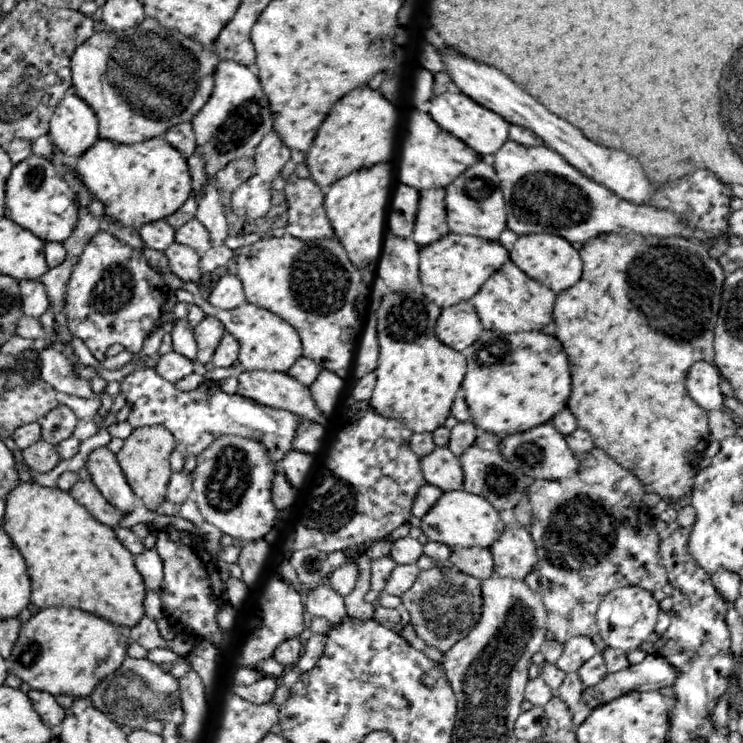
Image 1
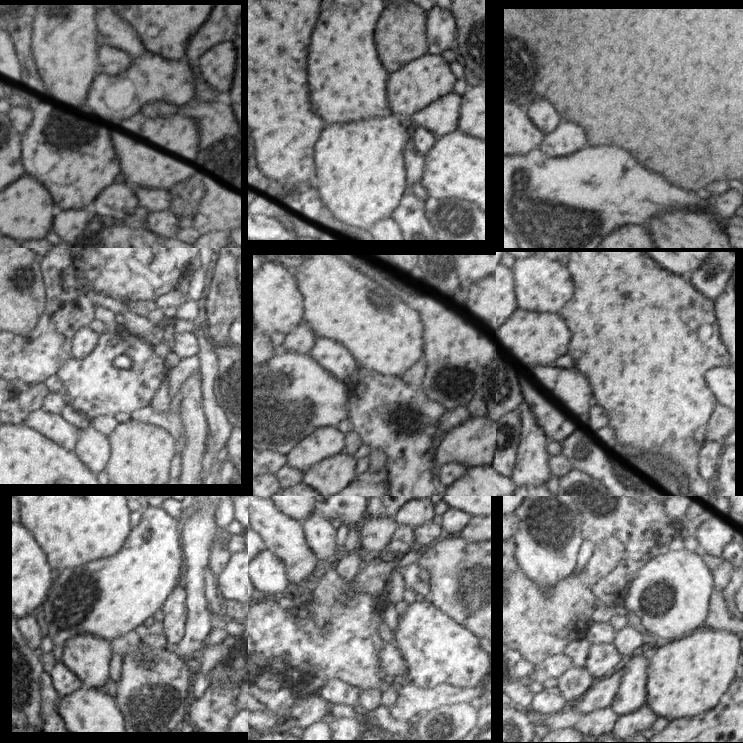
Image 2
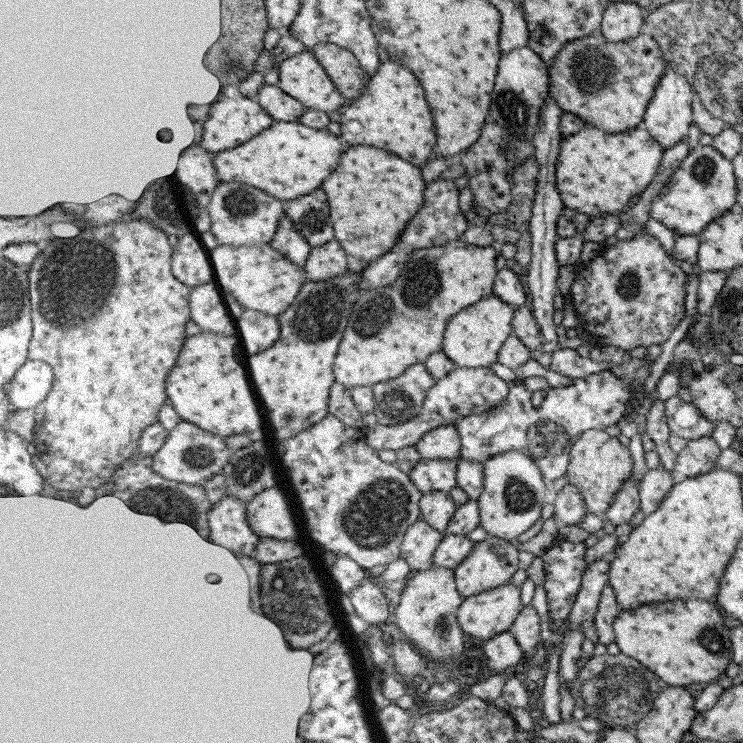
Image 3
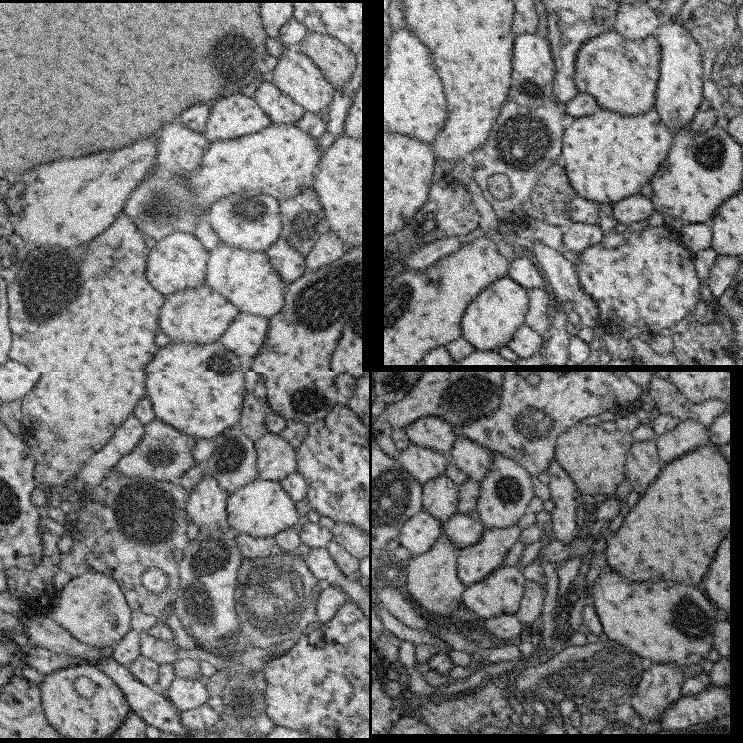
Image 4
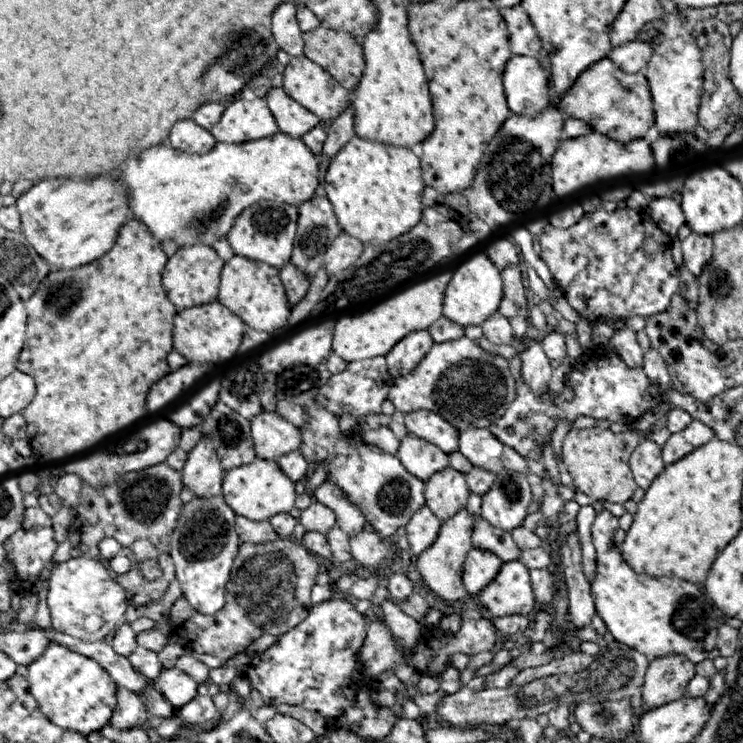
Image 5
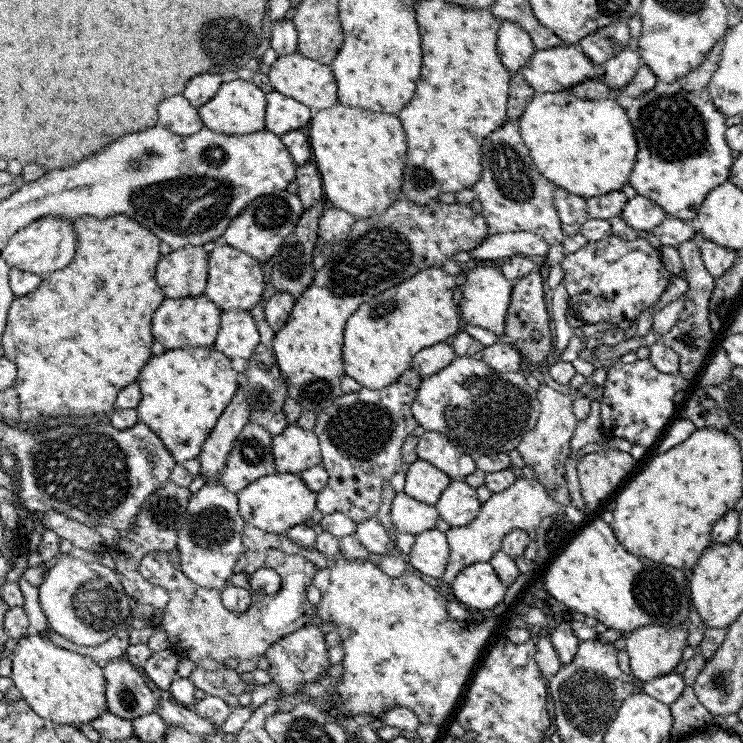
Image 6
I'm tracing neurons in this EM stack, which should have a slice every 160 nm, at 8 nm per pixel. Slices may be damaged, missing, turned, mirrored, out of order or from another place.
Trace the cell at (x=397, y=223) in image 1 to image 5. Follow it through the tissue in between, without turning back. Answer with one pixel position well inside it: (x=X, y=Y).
(x=319, y=228)

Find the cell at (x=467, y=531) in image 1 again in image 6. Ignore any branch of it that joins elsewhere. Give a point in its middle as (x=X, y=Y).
(x=279, y=502)

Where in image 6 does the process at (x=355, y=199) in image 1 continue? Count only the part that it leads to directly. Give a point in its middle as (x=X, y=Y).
(x=362, y=154)

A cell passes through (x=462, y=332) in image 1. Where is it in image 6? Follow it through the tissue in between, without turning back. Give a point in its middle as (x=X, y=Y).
(x=239, y=337)

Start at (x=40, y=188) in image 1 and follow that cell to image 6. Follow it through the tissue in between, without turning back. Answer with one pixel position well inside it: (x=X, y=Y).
(x=684, y=156)

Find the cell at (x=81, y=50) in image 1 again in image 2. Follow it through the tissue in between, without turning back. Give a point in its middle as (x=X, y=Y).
(x=148, y=79)

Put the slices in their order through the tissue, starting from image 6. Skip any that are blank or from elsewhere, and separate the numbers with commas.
6, 2, 5, 4, 3, 1

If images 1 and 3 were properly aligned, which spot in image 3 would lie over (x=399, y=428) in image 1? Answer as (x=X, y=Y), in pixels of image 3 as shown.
(x=297, y=442)

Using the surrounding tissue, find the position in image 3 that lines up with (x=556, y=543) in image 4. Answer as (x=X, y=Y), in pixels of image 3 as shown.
(x=559, y=556)

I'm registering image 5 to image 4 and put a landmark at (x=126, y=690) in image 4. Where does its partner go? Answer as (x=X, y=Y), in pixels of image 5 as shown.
(x=125, y=686)

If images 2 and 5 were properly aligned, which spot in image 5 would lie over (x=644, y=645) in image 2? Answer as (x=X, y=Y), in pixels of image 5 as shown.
(x=107, y=647)

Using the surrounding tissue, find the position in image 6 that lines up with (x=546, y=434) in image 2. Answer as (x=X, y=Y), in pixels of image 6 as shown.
(x=204, y=451)

